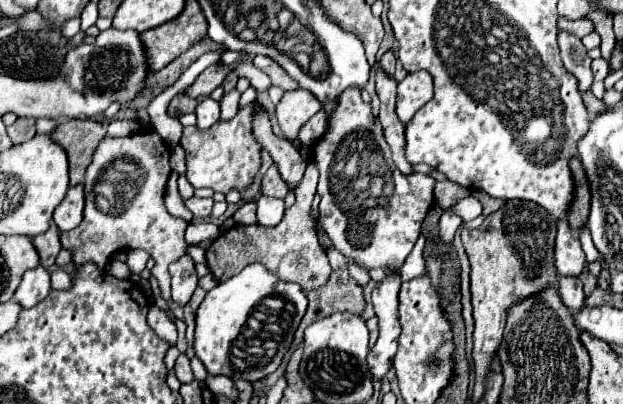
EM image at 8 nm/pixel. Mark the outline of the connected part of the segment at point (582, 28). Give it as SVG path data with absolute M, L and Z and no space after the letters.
M559 16L557 20L557 26L559 30L566 30L569 33L578 36L579 38L583 38L595 30L594 24L592 24L592 21L588 18L568 20L564 17Z

